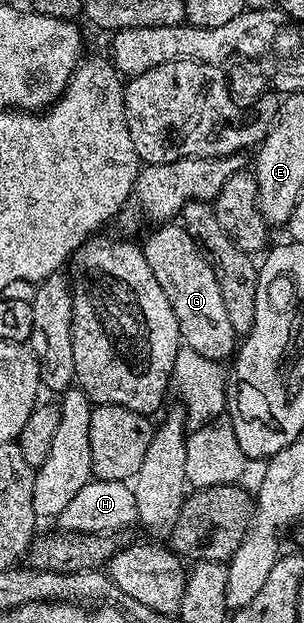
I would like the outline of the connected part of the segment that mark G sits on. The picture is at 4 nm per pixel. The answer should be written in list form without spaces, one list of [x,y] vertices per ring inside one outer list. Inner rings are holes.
[[[165,221],[145,237],[142,250],[146,257],[146,265],[154,277],[158,277],[158,285],[162,285],[162,293],[170,301],[174,309],[174,317],[178,317],[178,329],[183,346],[189,347],[202,357],[223,360],[223,355],[235,356],[238,350],[238,336],[234,325],[230,325],[230,316],[226,313],[226,305],[222,302],[222,289],[218,289],[218,281],[214,277],[214,269],[202,257],[198,245],[186,233],[183,225],[176,221]]]

